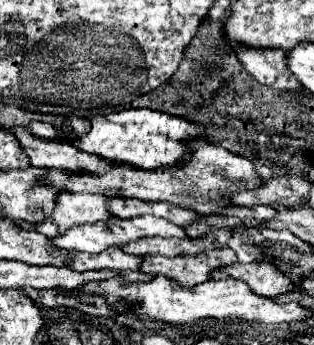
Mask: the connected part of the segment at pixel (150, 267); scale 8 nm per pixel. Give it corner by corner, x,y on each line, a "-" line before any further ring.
228,246
200,252
194,256
176,256
176,258
148,254
148,256
142,256
140,272
162,274
162,276
168,276
188,288
188,286
206,282
210,278
212,268
218,268
222,262
224,264
236,262
236,256

